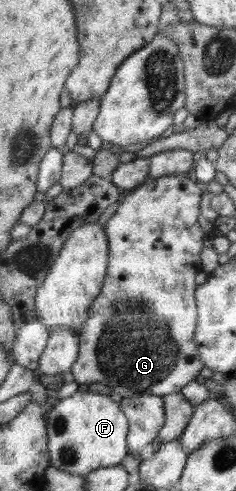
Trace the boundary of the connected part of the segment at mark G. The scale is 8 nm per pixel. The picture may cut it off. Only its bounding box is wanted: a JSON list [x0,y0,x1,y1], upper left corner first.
[70,174,206,398]

